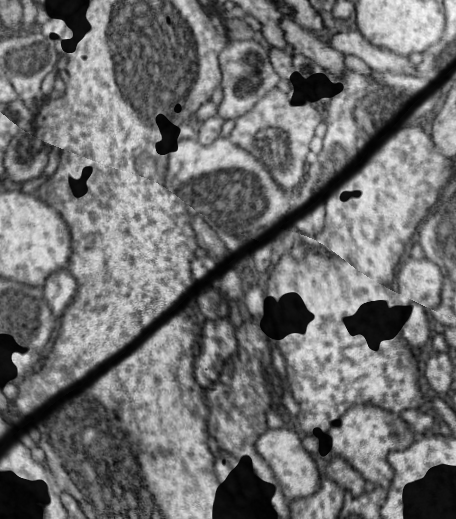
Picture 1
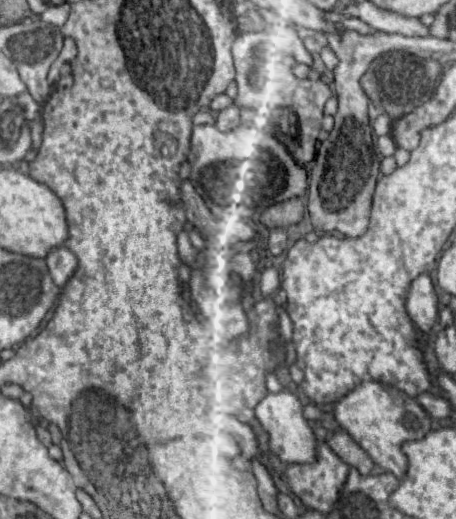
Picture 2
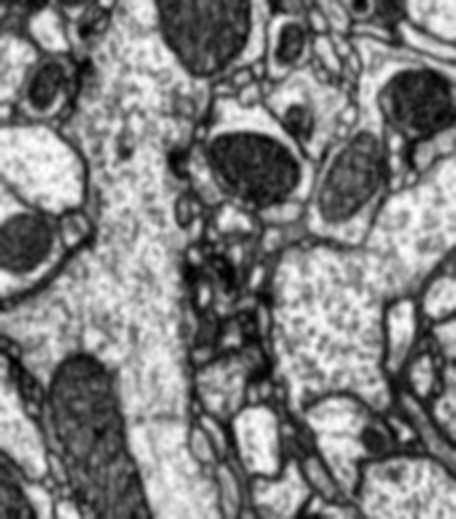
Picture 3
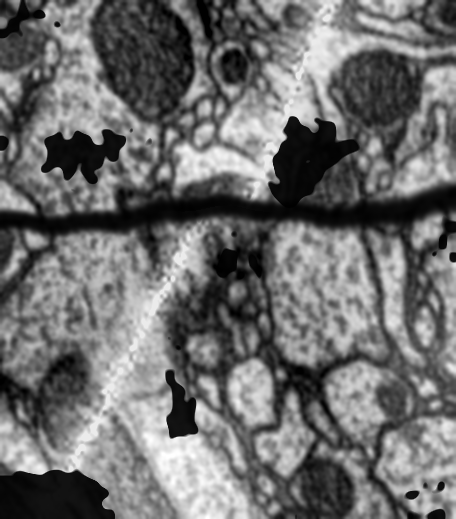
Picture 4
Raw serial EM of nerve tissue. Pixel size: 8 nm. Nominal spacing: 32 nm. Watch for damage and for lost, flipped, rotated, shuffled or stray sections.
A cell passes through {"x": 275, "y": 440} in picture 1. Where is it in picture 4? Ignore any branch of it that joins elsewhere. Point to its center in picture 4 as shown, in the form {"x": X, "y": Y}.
{"x": 250, "y": 385}

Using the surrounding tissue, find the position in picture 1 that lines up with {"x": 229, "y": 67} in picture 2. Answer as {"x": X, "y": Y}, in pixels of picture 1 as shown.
{"x": 216, "y": 75}

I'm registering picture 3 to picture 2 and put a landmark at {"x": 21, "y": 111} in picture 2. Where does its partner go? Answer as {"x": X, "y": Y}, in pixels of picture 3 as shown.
{"x": 61, "y": 68}

